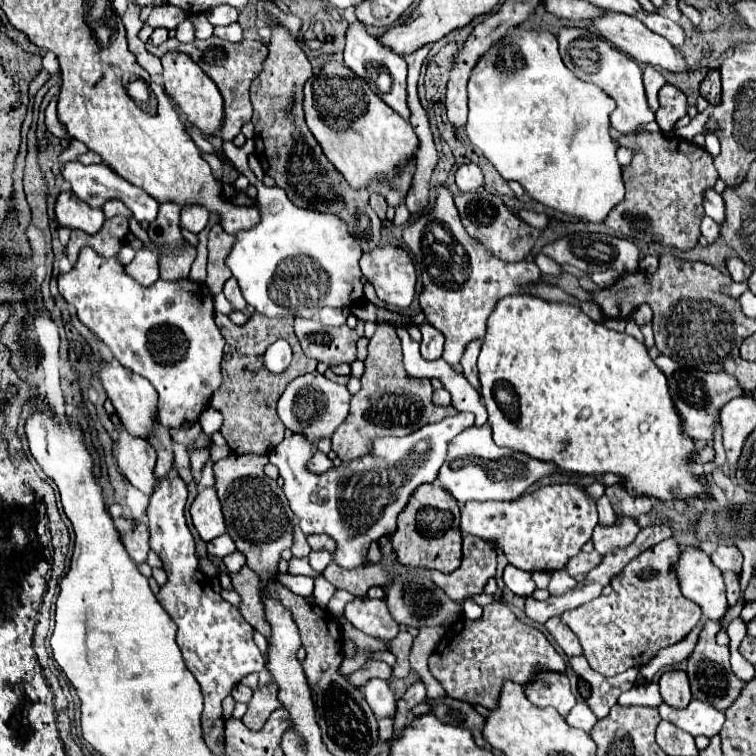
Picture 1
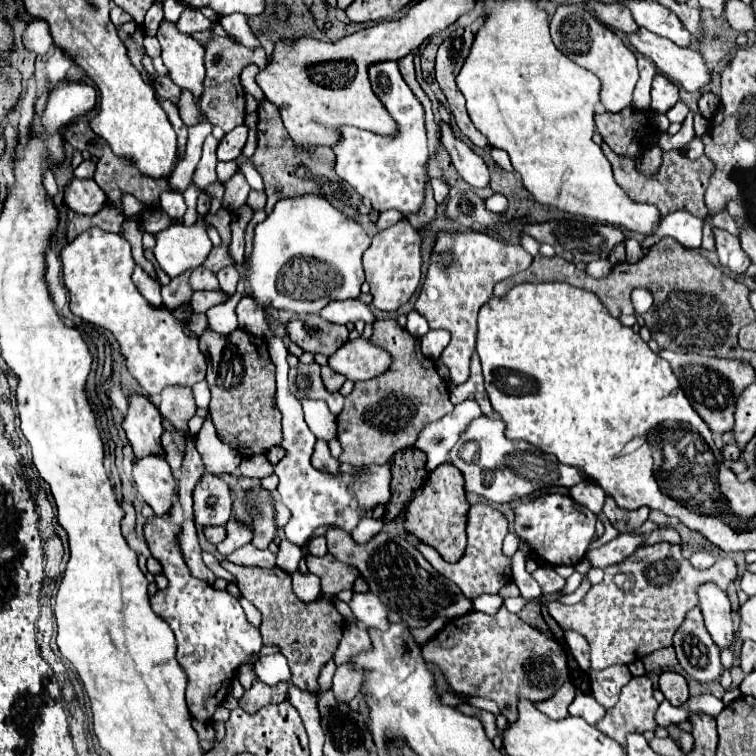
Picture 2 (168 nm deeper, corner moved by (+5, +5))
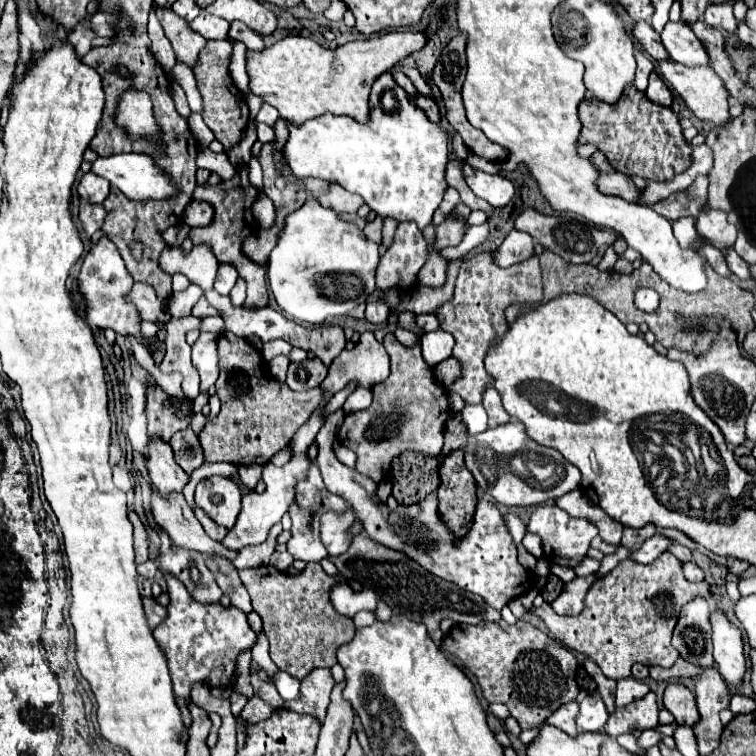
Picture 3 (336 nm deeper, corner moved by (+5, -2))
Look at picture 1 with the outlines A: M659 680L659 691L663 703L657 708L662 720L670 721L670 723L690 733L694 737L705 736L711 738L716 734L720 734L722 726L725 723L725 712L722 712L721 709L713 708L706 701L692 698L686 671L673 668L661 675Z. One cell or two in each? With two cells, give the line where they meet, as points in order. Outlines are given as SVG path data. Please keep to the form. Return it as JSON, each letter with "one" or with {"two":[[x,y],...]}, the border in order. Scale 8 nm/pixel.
{"A":{"two":[[691,697],[684,708],[676,708],[663,702]]}}

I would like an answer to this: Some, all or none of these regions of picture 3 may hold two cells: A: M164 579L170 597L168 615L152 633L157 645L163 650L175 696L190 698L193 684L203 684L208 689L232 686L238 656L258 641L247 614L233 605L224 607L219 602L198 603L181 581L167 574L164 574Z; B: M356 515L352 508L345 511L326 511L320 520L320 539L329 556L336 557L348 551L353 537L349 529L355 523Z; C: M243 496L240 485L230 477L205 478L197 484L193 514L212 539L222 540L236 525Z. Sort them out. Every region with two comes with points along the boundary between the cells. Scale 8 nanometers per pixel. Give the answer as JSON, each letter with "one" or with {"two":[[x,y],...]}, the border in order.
{"A":"one","B":"one","C":{"two":[[196,503],[219,525],[225,526],[228,529]]}}

